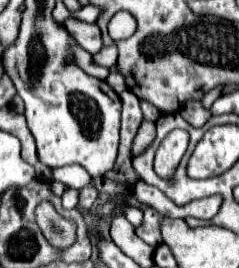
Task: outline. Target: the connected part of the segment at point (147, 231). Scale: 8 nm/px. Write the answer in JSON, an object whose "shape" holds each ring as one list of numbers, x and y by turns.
{"shape":[[146,207,146,209,144,209,144,225,142,225,142,229,136,231,138,237,144,237,144,241,146,241,148,245,158,247,158,245,162,243,162,239,160,239,162,219,164,219,162,213,158,213,158,211,152,209,152,207]]}

